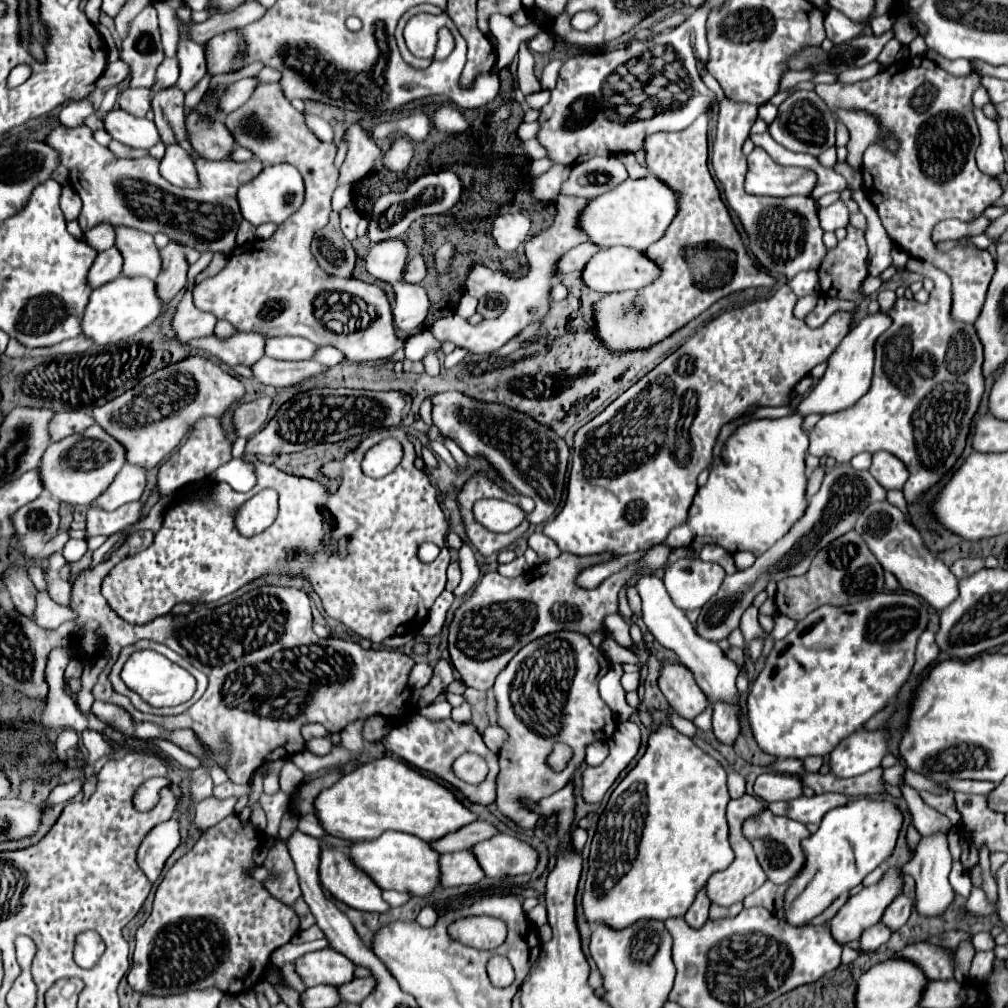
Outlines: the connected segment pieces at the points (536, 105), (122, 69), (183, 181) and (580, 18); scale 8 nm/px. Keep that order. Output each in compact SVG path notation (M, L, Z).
M541 90L536 93L527 95L526 102L532 109L540 110L550 100L551 92L549 90Z
M120 60L110 62L110 64L106 66L106 70L104 70L104 74L102 74L100 80L98 80L98 88L100 88L100 90L112 88L112 86L120 84L128 74L130 74L128 64L124 64L124 62L120 62Z
M180 144L166 146L166 154L160 160L160 174L174 186L198 186L194 158Z
M580 12L574 18L574 30L590 30L592 26L596 26L598 14L596 12Z

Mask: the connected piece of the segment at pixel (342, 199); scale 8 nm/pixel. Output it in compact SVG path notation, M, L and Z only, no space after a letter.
M345 184L338 187L332 197L332 210L340 211L352 201L352 184Z

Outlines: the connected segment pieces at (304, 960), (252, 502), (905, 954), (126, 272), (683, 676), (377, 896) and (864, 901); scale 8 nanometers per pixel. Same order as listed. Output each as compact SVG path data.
M332 948L308 952L294 962L296 974L306 986L330 984L342 986L354 978L354 964L348 958Z
M272 488L260 490L252 496L236 516L236 528L242 536L254 536L266 530L278 514L278 494Z
M928 942L910 944L904 950L896 952L892 958L904 958L914 966L920 966L928 974L928 980L954 978L954 958L942 946L936 944Z
M114 226L116 232L116 248L120 250L124 264L122 276L136 278L156 278L160 274L160 252L154 246L152 234L144 234L142 230L132 230L128 226Z
M664 662L658 684L668 704L686 720L694 720L700 712L708 708L708 698L696 686L692 672L686 666Z
M332 848L320 856L320 884L340 902L362 912L388 912L390 906L382 900L382 890L356 868L344 852Z
M888 868L884 872L884 876L874 884L874 886L868 886L868 888L862 888L856 896L850 896L848 902L838 910L838 914L830 920L830 928L832 928L832 936L836 938L836 942L840 944L846 944L850 940L858 940L860 934L878 924L884 910L888 908L888 904L904 890L904 878L902 878L902 872L898 868Z

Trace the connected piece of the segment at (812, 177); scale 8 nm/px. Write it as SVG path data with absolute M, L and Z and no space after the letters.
M762 148L748 154L746 192L756 196L808 196L816 184L816 174L796 166L782 166L774 162Z

